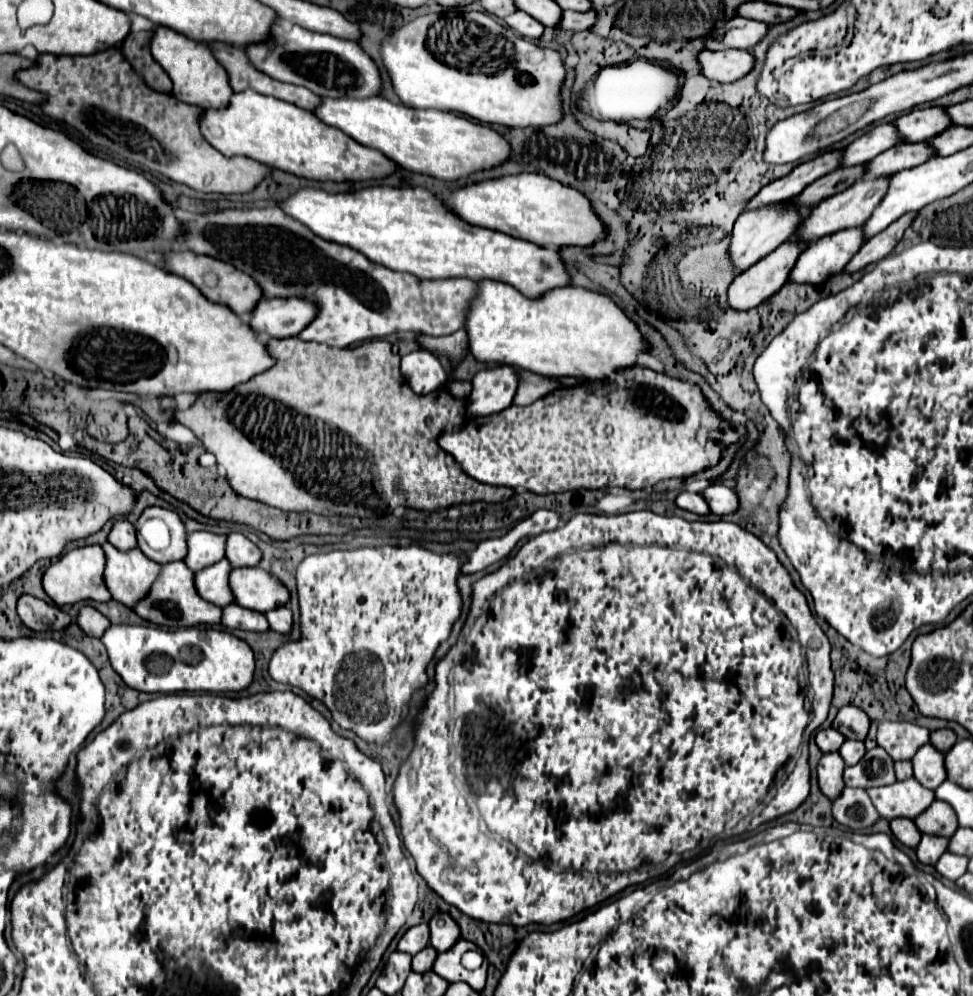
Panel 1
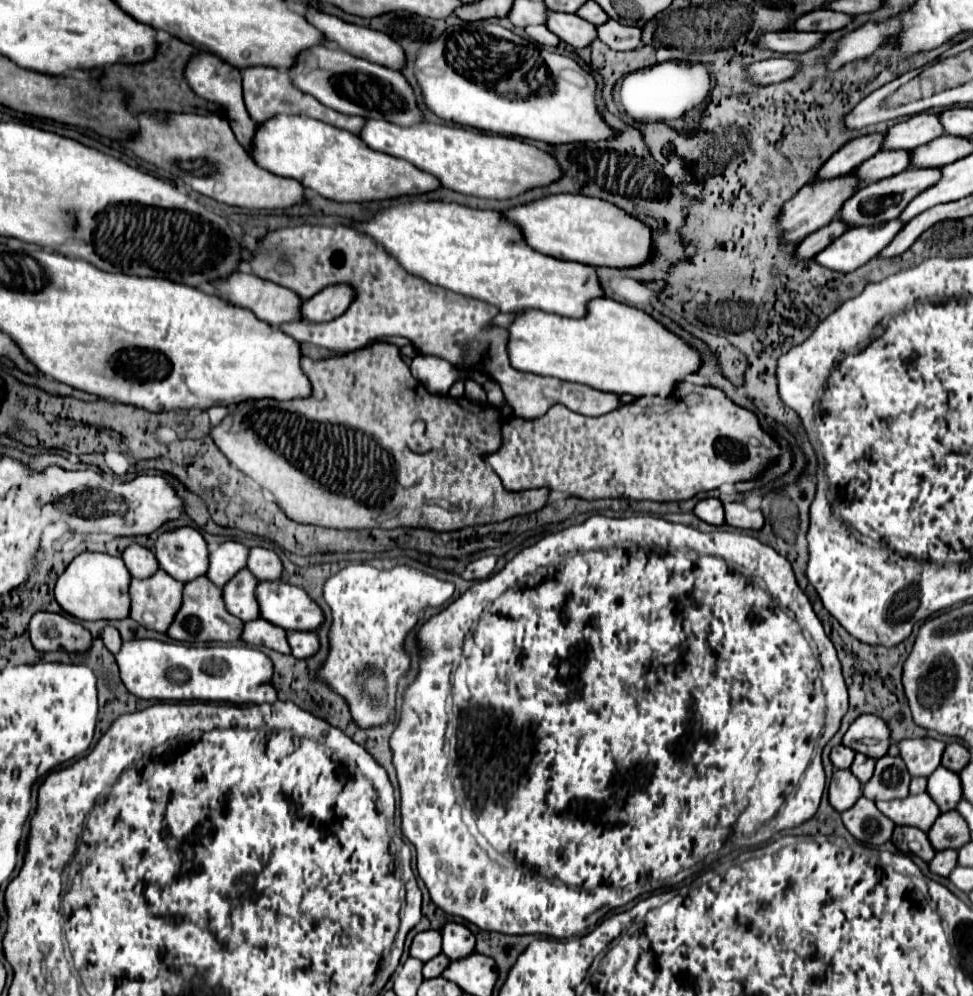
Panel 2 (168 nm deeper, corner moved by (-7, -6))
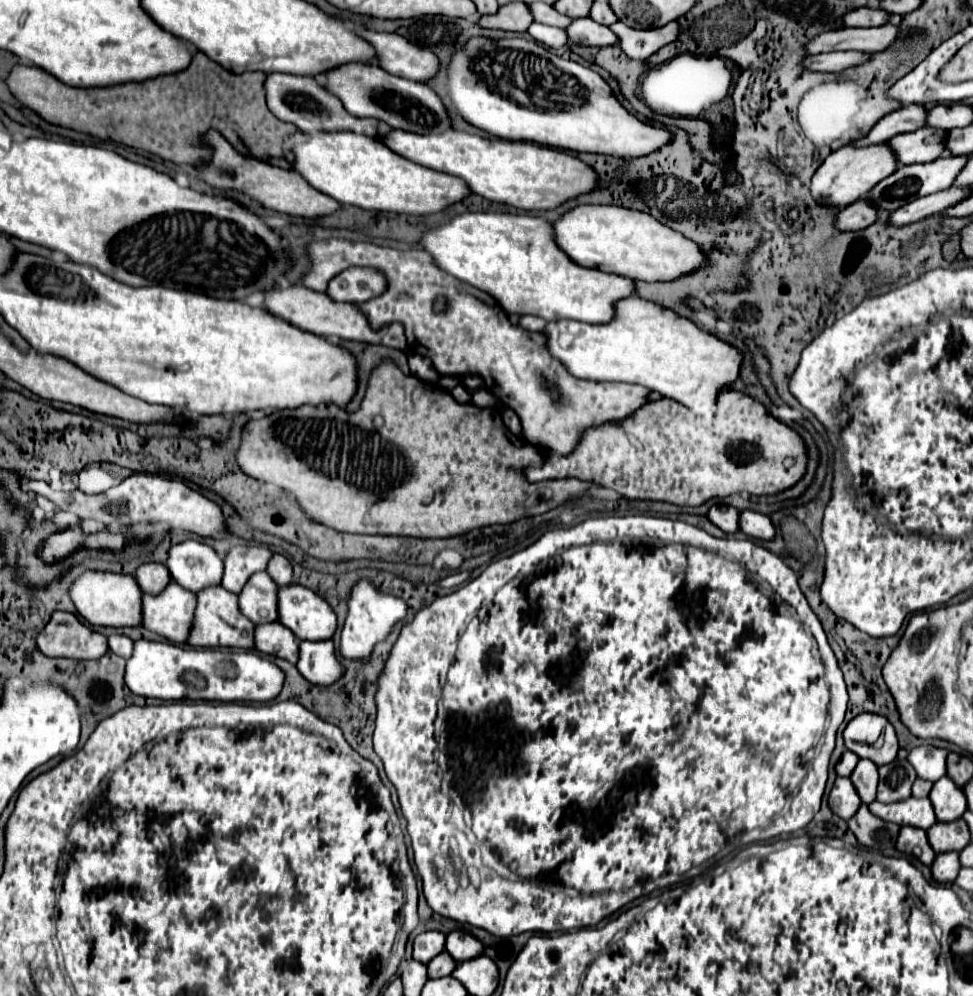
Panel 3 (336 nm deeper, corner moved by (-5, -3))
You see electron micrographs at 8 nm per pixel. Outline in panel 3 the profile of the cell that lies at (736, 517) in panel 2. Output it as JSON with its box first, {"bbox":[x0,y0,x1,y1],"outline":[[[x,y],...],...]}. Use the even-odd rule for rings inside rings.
{"bbox":[741,511,775,541],"outline":[[[741,511],[741,531],[753,539],[773,541],[775,539],[775,527],[767,515],[755,513],[755,511]]]}

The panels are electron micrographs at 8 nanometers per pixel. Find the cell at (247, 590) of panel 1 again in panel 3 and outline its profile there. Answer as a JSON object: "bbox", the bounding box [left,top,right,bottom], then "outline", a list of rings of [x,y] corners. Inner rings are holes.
{"bbox":[279,583,337,641],"outline":[[[297,583],[279,589],[279,615],[279,621],[301,641],[325,641],[337,629],[337,615],[331,605]]]}

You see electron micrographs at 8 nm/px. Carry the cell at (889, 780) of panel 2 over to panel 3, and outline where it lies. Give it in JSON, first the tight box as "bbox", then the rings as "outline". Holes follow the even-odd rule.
{"bbox":[877,759,917,803],"outline":[[[895,759],[889,765],[879,767],[879,791],[877,801],[895,803],[911,797],[911,785],[917,779],[917,773],[909,765],[909,761]]]}

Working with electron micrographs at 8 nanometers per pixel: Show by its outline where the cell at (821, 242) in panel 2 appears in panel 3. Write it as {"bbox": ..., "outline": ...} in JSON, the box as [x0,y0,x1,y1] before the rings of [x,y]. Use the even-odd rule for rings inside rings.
{"bbox":[837,199,877,231],"outline":[[[859,199],[853,205],[847,205],[847,209],[843,209],[837,215],[837,229],[839,231],[861,231],[873,225],[875,221],[877,221],[877,209],[873,209],[869,201]]]}

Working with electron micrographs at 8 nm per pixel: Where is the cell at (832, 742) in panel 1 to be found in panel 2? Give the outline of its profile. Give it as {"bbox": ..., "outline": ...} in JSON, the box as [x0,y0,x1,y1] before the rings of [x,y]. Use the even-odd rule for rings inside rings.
{"bbox":[831,744,855,768],"outline":[[[839,744],[831,750],[831,762],[835,768],[849,768],[853,762],[853,756],[855,756],[855,752],[843,744]]]}

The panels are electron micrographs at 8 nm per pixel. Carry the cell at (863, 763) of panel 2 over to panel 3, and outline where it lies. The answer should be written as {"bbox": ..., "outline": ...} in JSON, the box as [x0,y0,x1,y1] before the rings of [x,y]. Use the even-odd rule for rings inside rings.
{"bbox":[851,759,879,803],"outline":[[[861,759],[851,775],[851,781],[861,797],[863,803],[871,803],[875,799],[875,793],[877,793],[877,781],[879,781],[879,775],[877,775],[877,765],[873,765],[873,761],[865,761]]]}

